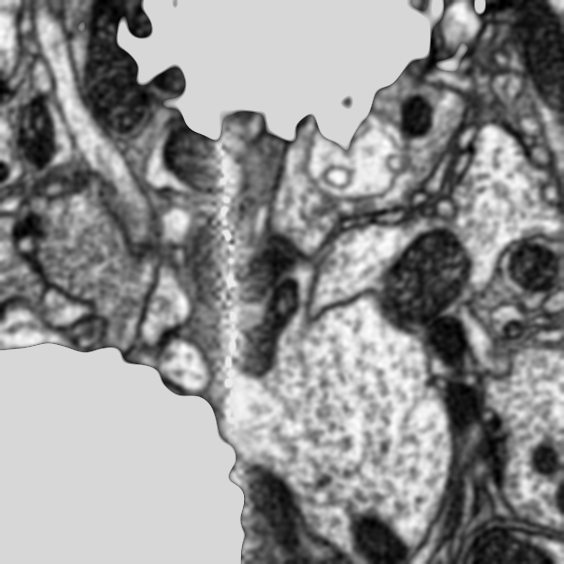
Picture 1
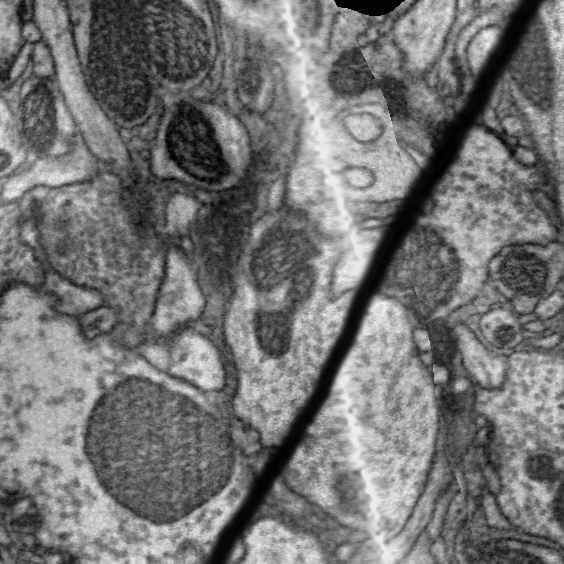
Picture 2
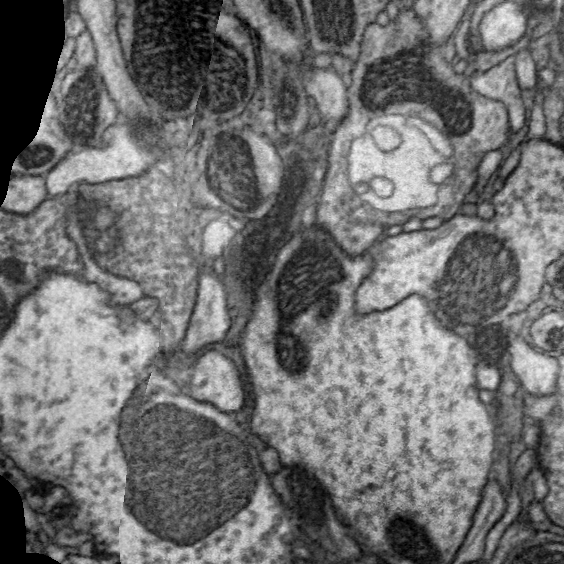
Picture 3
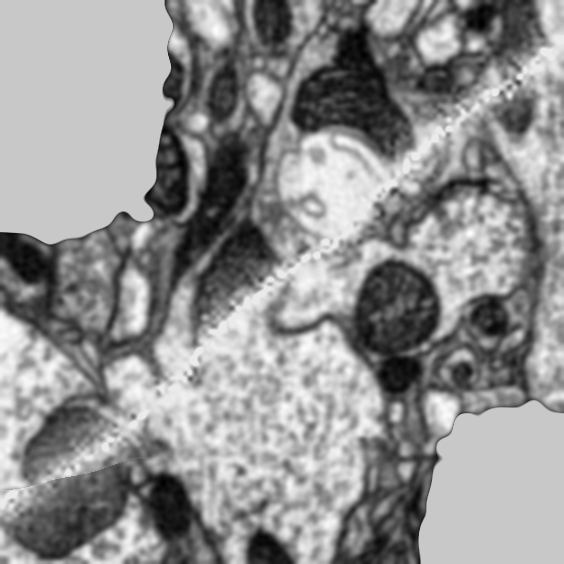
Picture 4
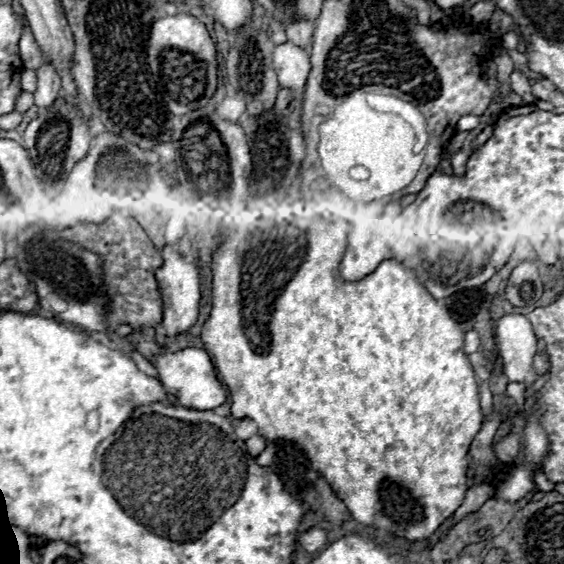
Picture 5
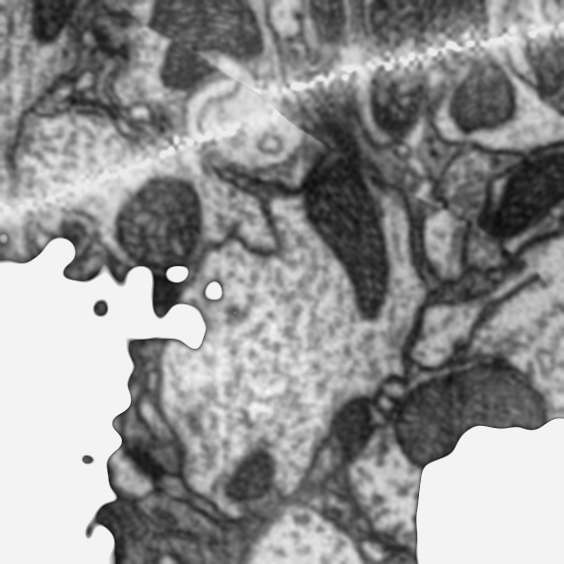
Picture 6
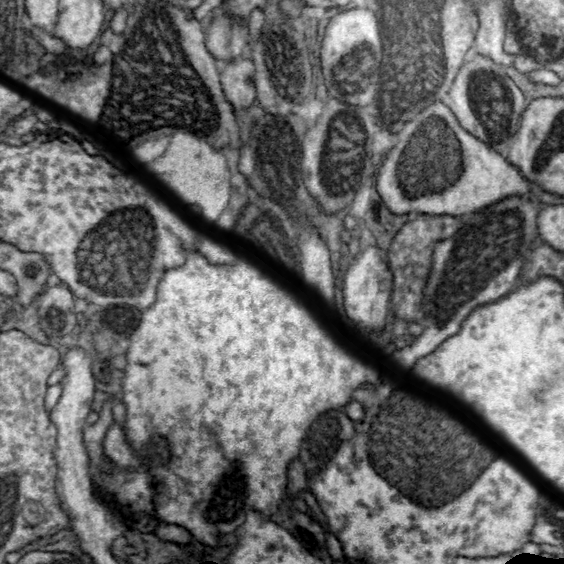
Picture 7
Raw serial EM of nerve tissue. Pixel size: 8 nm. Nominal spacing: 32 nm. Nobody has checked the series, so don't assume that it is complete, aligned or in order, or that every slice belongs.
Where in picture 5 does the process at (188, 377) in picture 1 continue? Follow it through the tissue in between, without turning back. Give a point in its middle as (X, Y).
(188, 374)

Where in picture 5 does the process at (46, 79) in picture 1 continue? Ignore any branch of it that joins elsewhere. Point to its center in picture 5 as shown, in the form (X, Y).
(48, 81)

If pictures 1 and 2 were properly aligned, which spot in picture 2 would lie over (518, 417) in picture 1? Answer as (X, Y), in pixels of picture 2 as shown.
(510, 424)

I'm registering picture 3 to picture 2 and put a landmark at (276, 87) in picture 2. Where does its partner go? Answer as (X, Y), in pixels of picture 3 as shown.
(311, 118)

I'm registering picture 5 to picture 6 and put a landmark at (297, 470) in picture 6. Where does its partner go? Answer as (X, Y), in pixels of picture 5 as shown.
(351, 497)

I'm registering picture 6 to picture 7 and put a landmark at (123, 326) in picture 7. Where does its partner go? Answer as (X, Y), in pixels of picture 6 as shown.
(159, 296)

